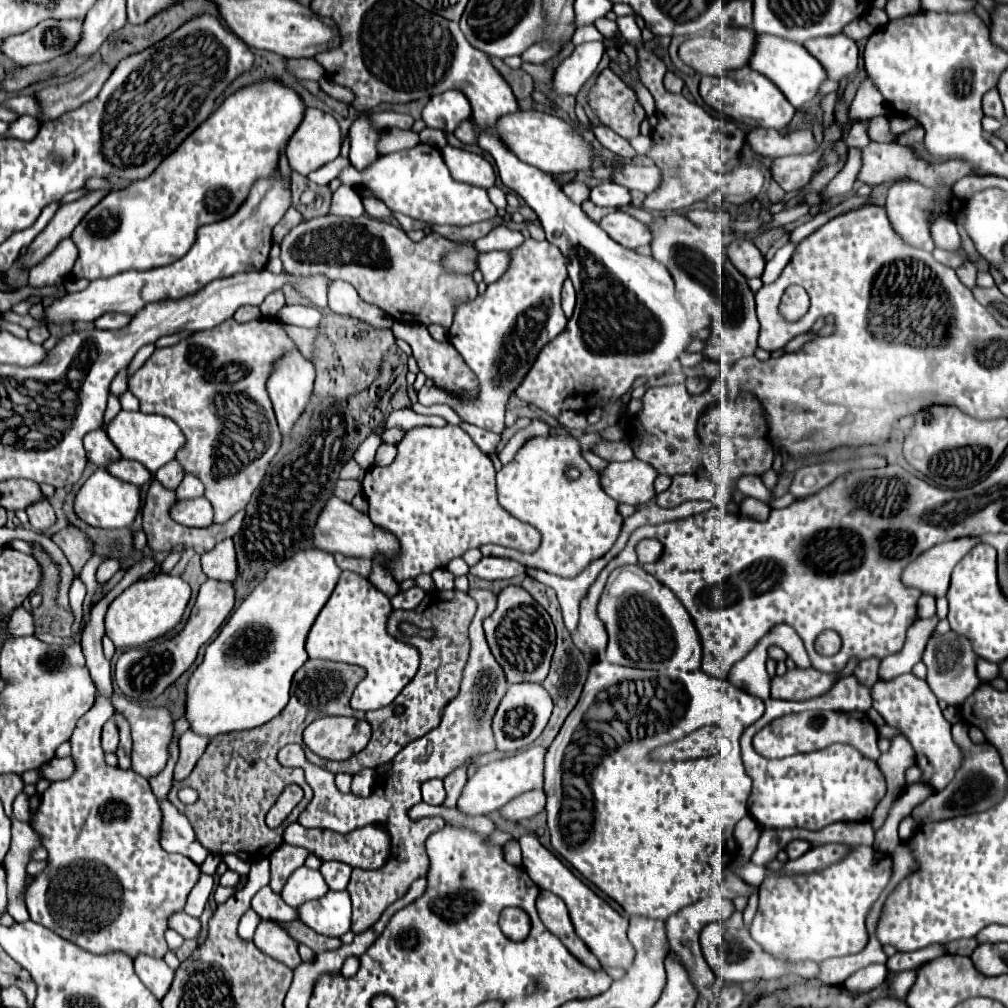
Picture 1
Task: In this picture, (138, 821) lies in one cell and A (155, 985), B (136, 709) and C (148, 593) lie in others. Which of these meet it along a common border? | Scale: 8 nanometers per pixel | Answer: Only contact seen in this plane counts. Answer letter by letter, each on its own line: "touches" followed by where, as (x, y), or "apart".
A: touches (149, 956)
B: touches (139, 773)
C: touches (111, 602)

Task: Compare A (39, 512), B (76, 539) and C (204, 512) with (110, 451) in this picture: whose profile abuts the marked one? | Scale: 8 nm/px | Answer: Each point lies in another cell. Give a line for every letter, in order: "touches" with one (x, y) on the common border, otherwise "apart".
A: apart
B: apart
C: apart

